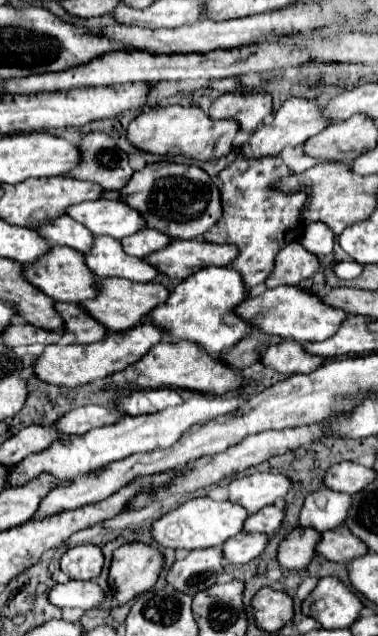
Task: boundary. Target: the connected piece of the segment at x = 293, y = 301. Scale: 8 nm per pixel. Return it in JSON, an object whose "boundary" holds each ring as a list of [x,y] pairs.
{"boundary":[[[278,286],[274,290],[266,290],[260,296],[246,298],[236,312],[250,320],[254,326],[260,326],[266,334],[282,336],[282,338],[294,338],[298,342],[318,342],[326,340],[342,326],[342,322],[350,316],[344,310],[334,310],[334,306],[326,306],[322,298],[310,290],[304,290],[300,286]]]}

